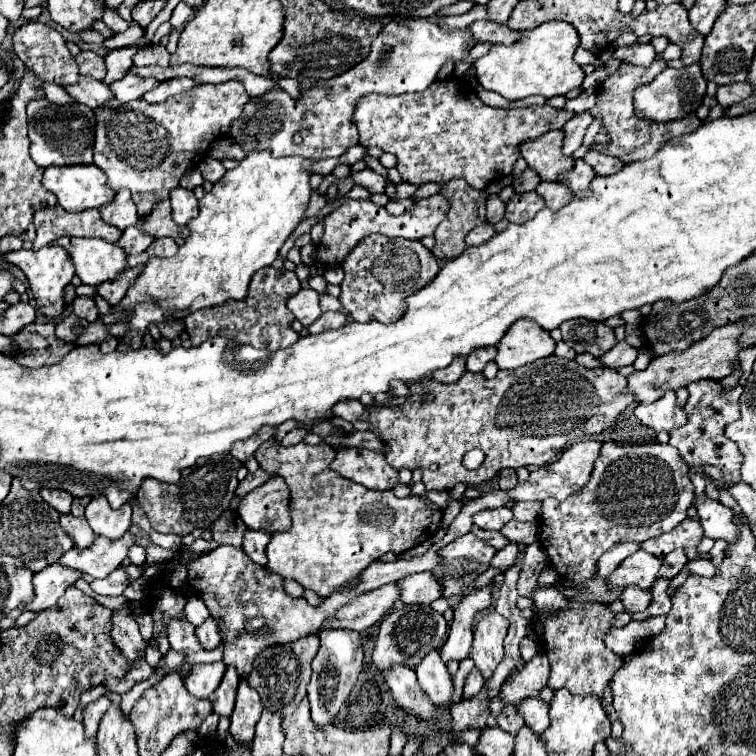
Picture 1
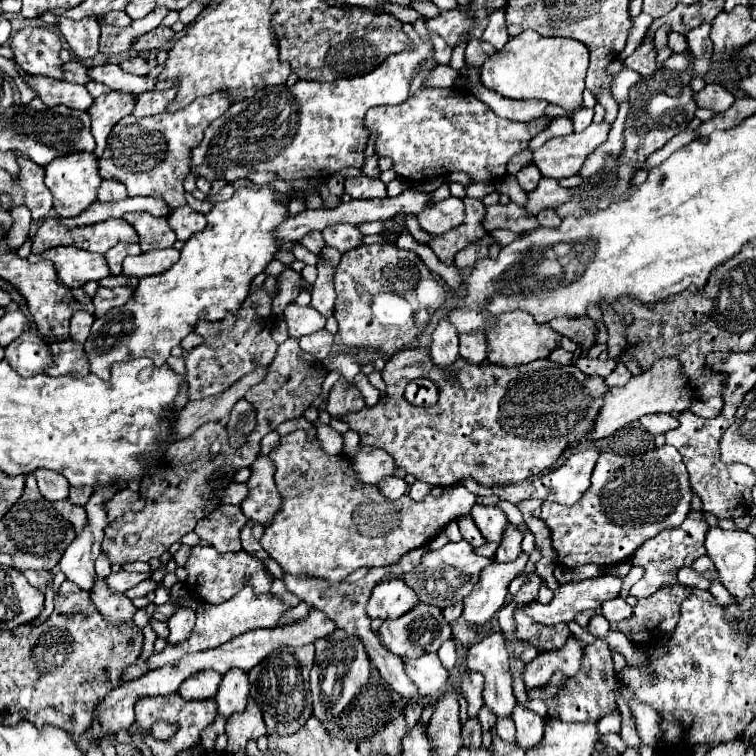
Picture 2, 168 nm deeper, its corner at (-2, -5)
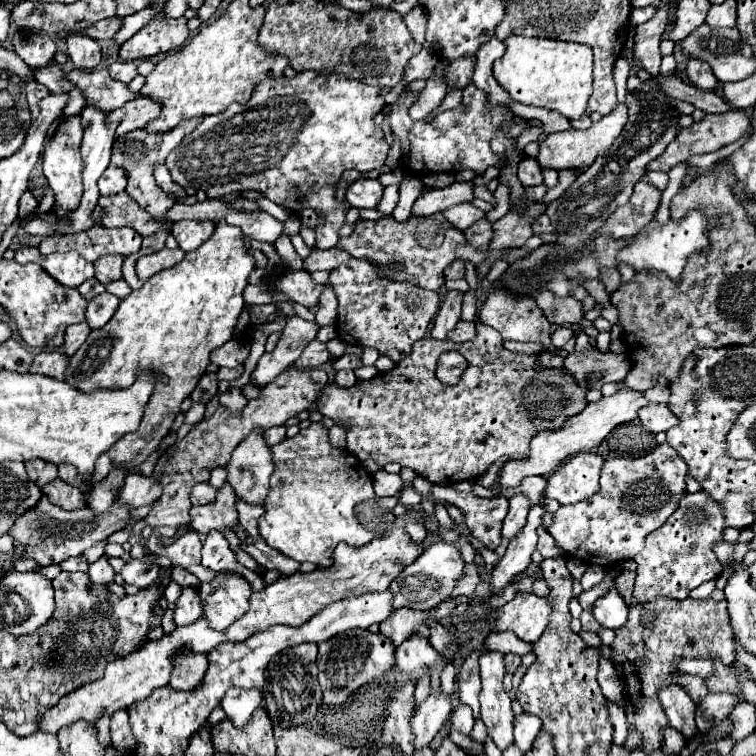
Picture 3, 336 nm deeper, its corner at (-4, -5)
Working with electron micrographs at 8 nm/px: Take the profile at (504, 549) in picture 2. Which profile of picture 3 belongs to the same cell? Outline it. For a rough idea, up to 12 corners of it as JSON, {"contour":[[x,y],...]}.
{"contour":[[524,495],[510,499],[502,537],[512,541],[526,525],[530,503]]}

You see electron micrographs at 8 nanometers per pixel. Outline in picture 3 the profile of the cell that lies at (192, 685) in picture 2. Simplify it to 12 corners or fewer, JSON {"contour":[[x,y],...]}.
{"contour":[[182,657],[170,687],[196,689],[202,683],[208,657]]}

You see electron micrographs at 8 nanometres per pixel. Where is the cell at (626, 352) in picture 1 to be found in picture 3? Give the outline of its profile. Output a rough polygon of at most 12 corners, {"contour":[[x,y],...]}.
{"contour":[[580,333],[564,367],[584,389],[624,381],[630,361]]}

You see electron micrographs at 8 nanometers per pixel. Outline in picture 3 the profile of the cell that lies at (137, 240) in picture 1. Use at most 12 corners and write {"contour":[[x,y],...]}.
{"contour":[[106,255],[94,261],[102,283],[122,277],[124,255]]}

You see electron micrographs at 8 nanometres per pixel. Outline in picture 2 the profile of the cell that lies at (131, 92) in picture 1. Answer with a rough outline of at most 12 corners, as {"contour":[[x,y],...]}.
{"contour":[[112,91],[94,99],[88,115],[96,159],[112,125],[134,109],[132,95]]}

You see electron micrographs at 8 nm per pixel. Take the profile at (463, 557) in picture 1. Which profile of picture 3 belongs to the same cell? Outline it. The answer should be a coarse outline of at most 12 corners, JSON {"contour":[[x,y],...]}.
{"contour":[[440,541],[392,581],[396,607],[430,609],[464,577],[456,545]]}

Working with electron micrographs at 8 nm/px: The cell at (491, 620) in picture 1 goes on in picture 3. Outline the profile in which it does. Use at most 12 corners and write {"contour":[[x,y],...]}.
{"contour":[[504,655],[478,659],[480,719],[498,749],[512,739],[512,699],[504,689]]}

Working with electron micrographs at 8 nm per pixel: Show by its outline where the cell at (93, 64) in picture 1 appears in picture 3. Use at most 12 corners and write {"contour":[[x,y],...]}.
{"contour":[[60,65],[36,69],[34,77],[52,93],[68,93],[74,83]]}

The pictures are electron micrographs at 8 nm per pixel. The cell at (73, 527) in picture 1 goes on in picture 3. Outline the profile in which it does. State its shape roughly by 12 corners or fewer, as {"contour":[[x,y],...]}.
{"contour":[[62,479],[44,485],[52,505],[84,509],[84,493]]}

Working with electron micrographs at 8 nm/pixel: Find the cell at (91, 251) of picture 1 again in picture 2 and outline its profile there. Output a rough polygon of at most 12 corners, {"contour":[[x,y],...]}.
{"contour":[[76,247],[48,249],[70,289],[110,275],[104,255]]}

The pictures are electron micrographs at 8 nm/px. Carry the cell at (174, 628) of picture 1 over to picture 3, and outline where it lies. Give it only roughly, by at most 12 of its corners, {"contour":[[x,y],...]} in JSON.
{"contour":[[184,589],[176,601],[178,627],[194,623],[202,615],[196,589]]}

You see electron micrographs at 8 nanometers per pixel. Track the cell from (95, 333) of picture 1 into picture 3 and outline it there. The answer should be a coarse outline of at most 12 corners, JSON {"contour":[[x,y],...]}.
{"contour":[[42,351],[30,373],[66,381],[70,357],[62,351]]}

